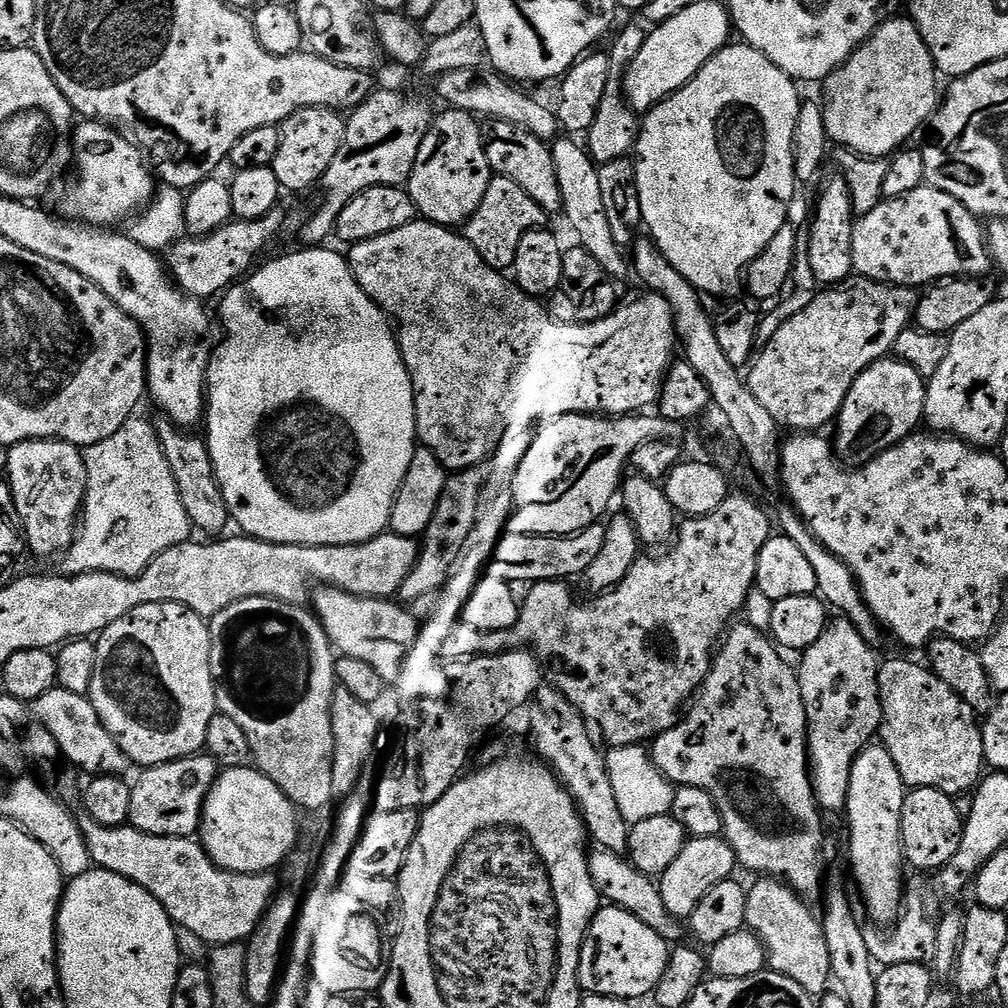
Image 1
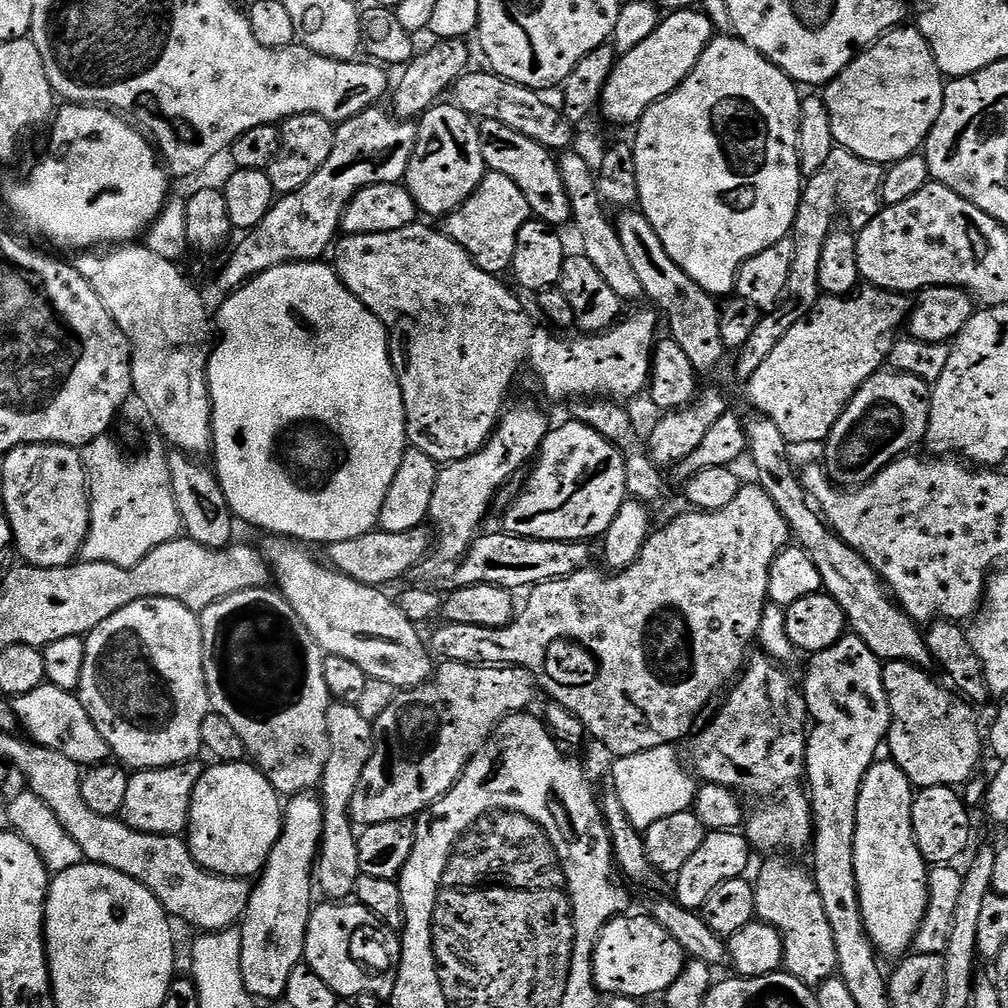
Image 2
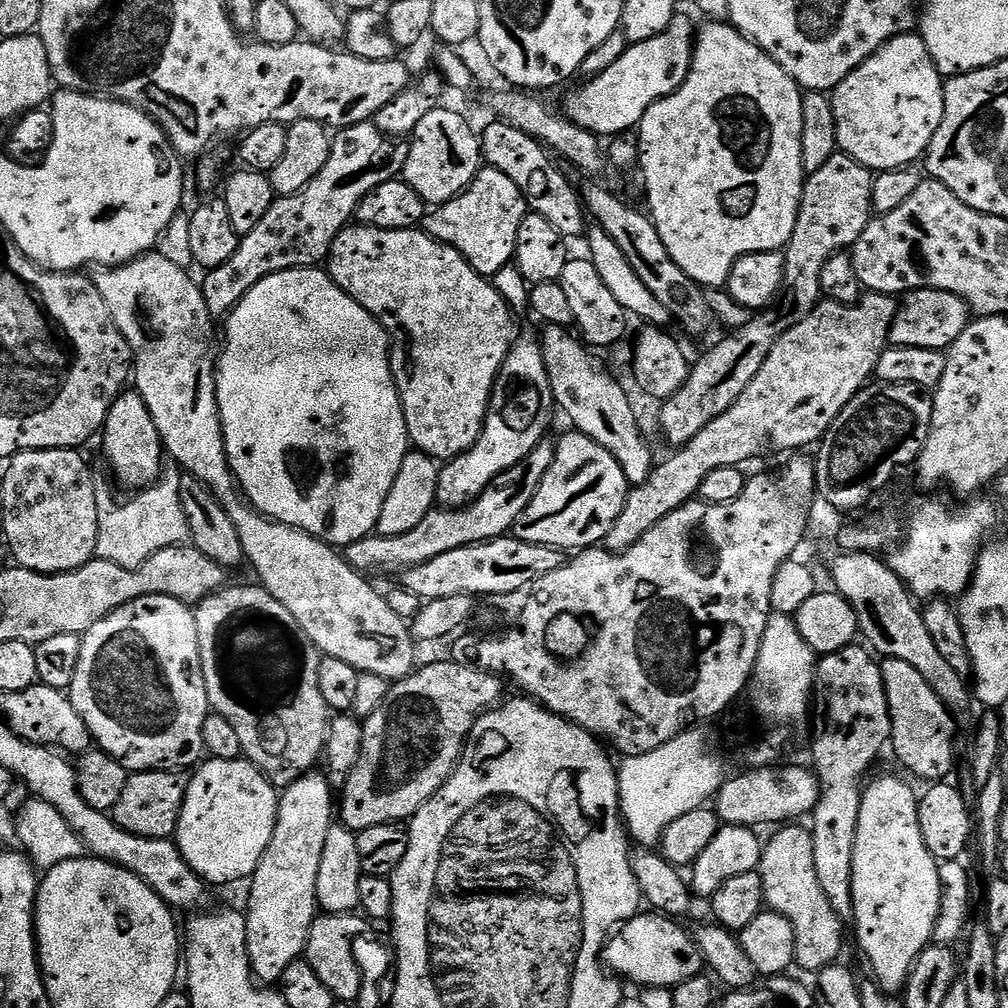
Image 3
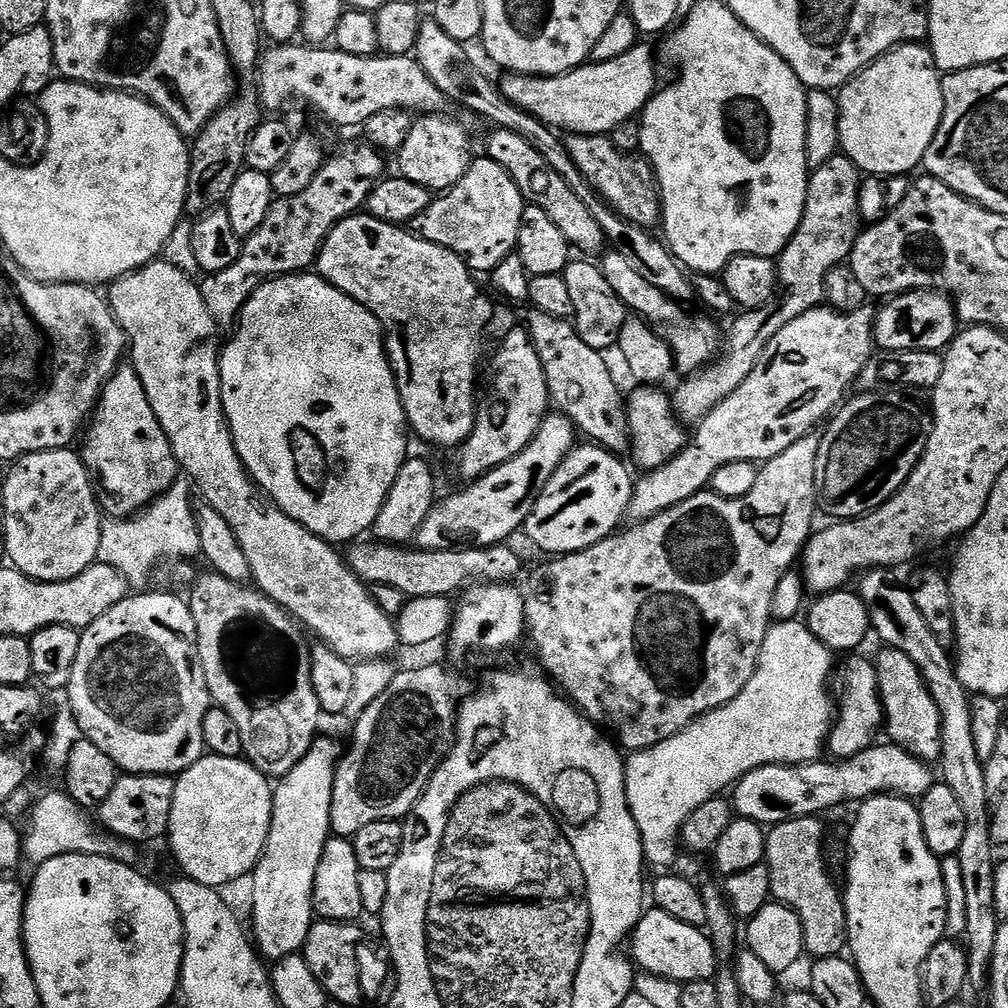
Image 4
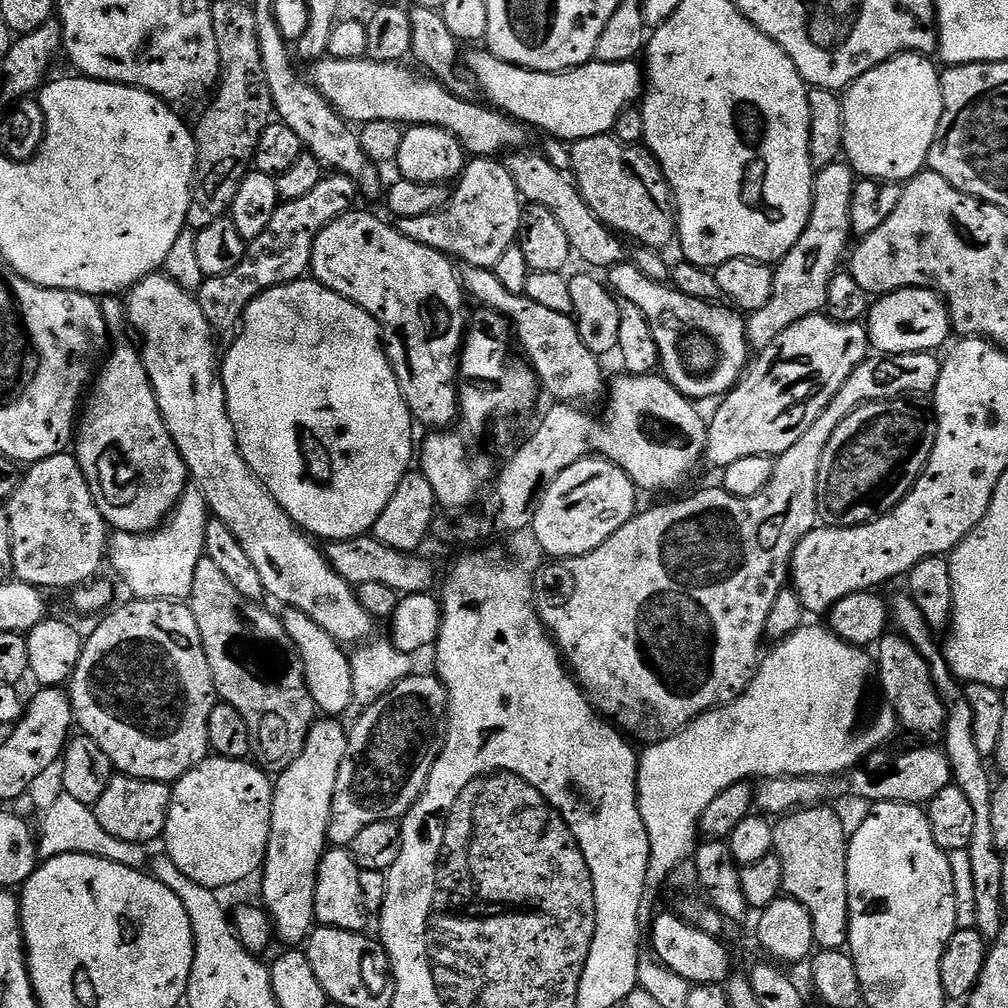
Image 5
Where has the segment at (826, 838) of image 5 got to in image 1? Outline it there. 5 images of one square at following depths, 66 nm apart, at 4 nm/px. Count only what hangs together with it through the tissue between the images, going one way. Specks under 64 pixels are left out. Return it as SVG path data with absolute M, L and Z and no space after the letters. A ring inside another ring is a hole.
M760 878L756 885L748 888L748 902L746 904L745 925L755 932L768 952L767 967L778 974L786 974L786 978L794 978L802 990L806 990L813 996L819 998L829 991L833 983L832 966L830 960L830 949L826 944L826 934L821 917L816 916L808 909L809 901L800 893L795 892L790 885L779 878Z

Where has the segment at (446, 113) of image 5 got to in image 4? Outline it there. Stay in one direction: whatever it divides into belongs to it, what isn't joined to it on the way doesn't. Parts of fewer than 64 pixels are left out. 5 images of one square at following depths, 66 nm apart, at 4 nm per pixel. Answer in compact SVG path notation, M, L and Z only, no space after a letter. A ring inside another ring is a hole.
M300 42L272 46L261 55L258 69L258 91L260 103L269 113L280 114L284 104L309 104L316 112L321 112L332 124L340 128L352 128L364 125L374 114L401 109L413 114L440 114L445 111L446 97L426 78L426 70L422 70L420 61L415 55L355 56L346 54L332 46L305 46Z

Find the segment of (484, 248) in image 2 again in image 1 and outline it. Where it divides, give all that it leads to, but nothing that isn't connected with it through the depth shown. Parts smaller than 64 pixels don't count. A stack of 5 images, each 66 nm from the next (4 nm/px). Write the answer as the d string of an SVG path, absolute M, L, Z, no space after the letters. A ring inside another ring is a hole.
M493 175L490 186L486 190L480 205L463 225L462 235L465 240L470 242L470 246L474 246L474 250L491 268L508 270L511 269L514 262L514 254L518 250L518 242L522 242L522 234L539 229L543 225L540 224L543 220L546 220L546 214L536 205L534 198L530 198L530 194L526 194L522 190L522 186L518 186L515 182L510 182L510 178L505 176Z

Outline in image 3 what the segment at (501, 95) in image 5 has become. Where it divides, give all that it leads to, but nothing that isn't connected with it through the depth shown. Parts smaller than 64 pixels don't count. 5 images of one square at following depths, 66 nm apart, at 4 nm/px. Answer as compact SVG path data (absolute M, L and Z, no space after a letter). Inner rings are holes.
M678 14L668 30L646 42L629 44L628 48L602 74L583 81L581 88L576 88L564 100L563 111L569 120L579 128L595 134L597 137L615 138L628 134L642 122L646 110L662 98L674 94L692 68L692 49L694 47L694 27L684 14Z

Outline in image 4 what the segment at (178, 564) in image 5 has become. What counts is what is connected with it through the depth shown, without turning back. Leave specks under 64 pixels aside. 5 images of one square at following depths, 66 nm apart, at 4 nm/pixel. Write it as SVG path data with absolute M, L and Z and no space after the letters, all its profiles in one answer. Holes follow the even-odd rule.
M178 478L170 490L149 504L143 512L127 518L112 518L104 524L101 546L98 547L97 561L106 566L114 566L122 578L133 589L144 590L149 587L148 579L152 571L163 560L167 562L188 562L200 556L200 539L196 525L194 507L194 485L187 478Z

